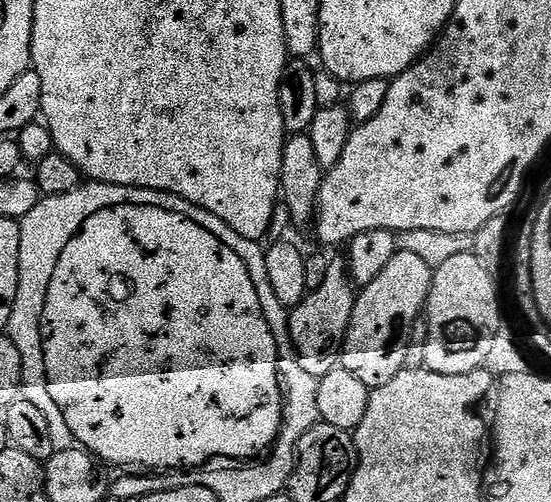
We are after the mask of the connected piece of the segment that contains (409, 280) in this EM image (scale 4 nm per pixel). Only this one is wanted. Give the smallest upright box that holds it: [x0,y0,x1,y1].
[343,248,433,387]

